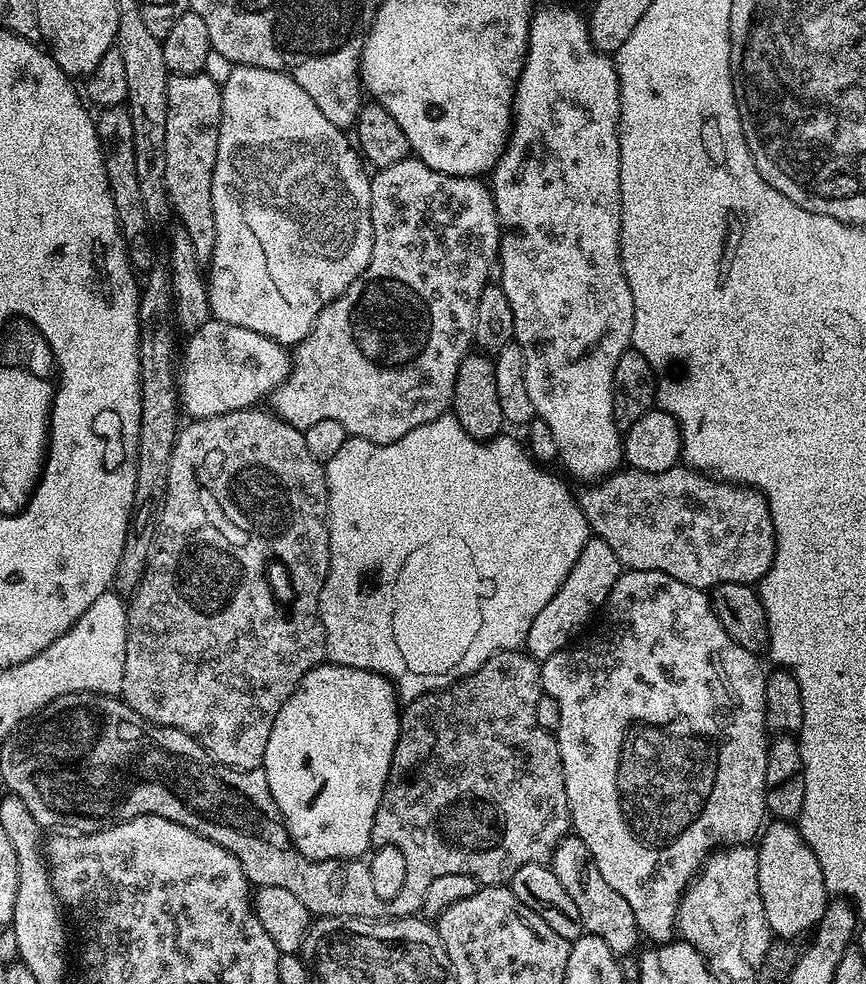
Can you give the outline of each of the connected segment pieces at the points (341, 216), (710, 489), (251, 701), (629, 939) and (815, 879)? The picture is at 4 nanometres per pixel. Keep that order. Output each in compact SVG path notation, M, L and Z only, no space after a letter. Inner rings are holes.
M241 64L233 67L230 76L223 82L220 92L222 114L220 133L218 134L217 161L214 162L214 174L212 175L212 197L214 198L214 250L210 257L212 269L209 267L206 272L210 310L215 319L221 320L222 322L230 322L230 326L242 326L246 330L254 330L266 338L277 340L278 343L285 346L295 346L299 344L301 340L304 340L306 334L310 334L312 328L315 328L316 319L320 311L323 310L331 300L339 298L340 295L360 277L362 270L366 270L366 266L370 262L370 258L372 257L372 215L370 214L370 186L372 185L372 181L370 179L370 172L367 172L369 169L366 167L361 153L354 147L353 141L351 139L348 141L347 138L344 137L347 136L345 129L334 126L334 122L330 122L330 118L326 118L326 114L322 114L322 110L318 110L318 106L314 106L314 98L310 98L310 94L306 94L306 90L302 90L302 86L298 86L298 82L294 82L294 78L288 75L287 72L275 72L269 68L259 68L258 66Z
M677 466L661 472L639 472L636 468L625 467L623 470L617 470L612 475L604 477L603 480L597 480L581 488L584 489L578 492L578 503L591 535L606 542L625 569L658 570L670 574L670 578L678 578L678 582L686 582L686 586L711 590L726 582L755 585L772 568L772 559L776 553L776 531L770 518L768 500L764 497L764 493L757 489L743 484L730 484L726 480L687 466Z
M253 406L240 412L227 412L205 420L192 420L176 434L174 450L170 454L170 470L166 478L166 494L156 516L154 542L150 546L150 558L142 574L140 584L131 593L128 604L128 637L126 638L126 666L122 674L119 695L133 712L143 720L162 728L177 728L190 734L208 751L218 764L227 768L261 767L266 742L272 723L284 700L299 685L305 672L315 668L325 659L324 627L320 621L320 595L330 566L330 534L328 533L328 478L326 468L306 448L306 438L301 429L290 426L271 410ZM272 563L281 564L288 581L280 588L284 598L292 598L290 604L274 598Z
M569 834L561 840L552 852L550 867L558 882L562 882L566 894L570 894L574 906L578 906L578 914L582 914L582 926L587 935L602 938L602 942L606 942L617 957L637 951L636 943L641 943L642 937L638 922L634 922L634 910L630 910L626 898L622 898L622 894L618 894L618 890L613 890L610 882L602 878L602 870L598 870L590 850L586 850L586 842L582 842L580 836Z
M773 819L763 829L756 848L758 854L758 890L762 894L762 906L766 910L766 922L773 937L789 942L795 936L811 933L819 924L830 903L830 893L814 858L814 850L806 846L799 827L787 820Z

